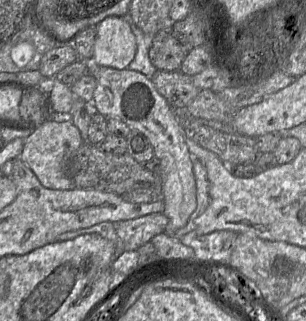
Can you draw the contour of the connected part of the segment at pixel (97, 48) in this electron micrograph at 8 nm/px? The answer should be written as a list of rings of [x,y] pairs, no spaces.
[[[110,16],[96,26],[91,61],[99,66],[127,69],[136,54],[136,39],[124,16]]]

